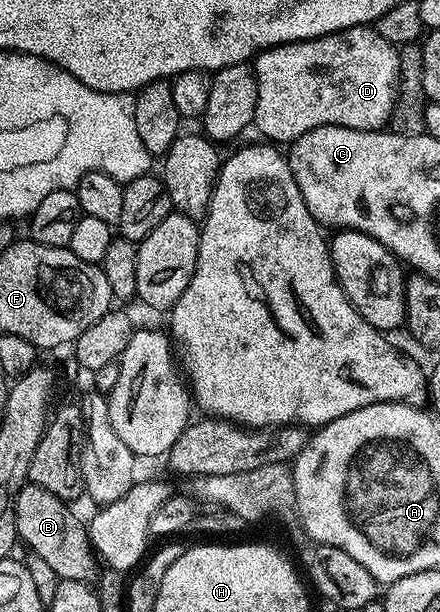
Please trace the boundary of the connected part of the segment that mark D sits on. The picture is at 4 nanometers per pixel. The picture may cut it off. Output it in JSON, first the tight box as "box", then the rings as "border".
{"box":[254,25,401,143],"border":[[[367,25],[339,29],[337,33],[309,41],[274,45],[257,53],[254,58],[254,72],[258,83],[254,129],[264,136],[261,138],[272,143],[295,143],[302,135],[306,135],[306,131],[317,129],[320,125],[341,125],[367,133],[383,130],[389,124],[401,70],[397,46],[382,39],[375,27]]]}

